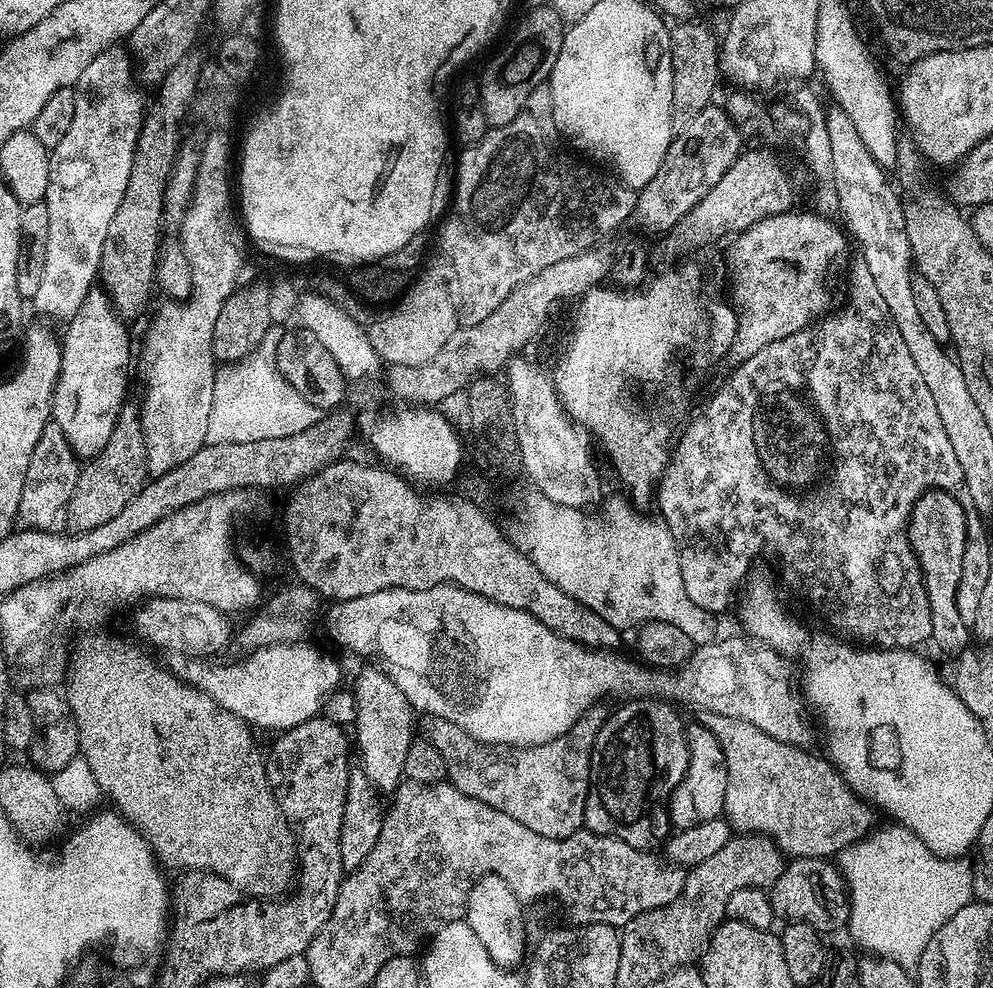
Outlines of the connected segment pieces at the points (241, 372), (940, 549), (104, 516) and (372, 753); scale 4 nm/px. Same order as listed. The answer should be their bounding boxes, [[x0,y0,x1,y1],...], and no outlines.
[[208,330,321,444],[908,490,974,658],[67,402,148,532],[354,667,414,794]]

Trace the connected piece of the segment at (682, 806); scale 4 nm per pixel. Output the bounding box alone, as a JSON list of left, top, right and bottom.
[670,722,728,829]

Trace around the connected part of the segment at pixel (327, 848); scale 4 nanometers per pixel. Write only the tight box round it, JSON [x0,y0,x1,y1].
[254,719,350,970]

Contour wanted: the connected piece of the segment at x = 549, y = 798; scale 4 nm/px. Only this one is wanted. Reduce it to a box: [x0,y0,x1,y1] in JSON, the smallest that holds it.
[423,706,606,840]

